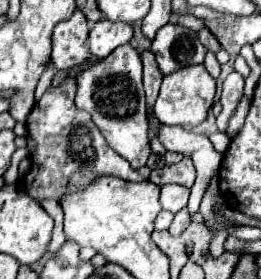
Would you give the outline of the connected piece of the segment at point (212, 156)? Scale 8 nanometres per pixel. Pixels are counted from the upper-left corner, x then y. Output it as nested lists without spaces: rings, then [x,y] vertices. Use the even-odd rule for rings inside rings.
[[[163,125],[159,137],[161,137],[161,143],[167,149],[173,149],[173,151],[177,151],[177,153],[193,159],[197,176],[191,187],[187,205],[189,213],[192,216],[199,210],[202,197],[211,177],[219,171],[223,155],[213,149],[211,141],[205,135],[189,133],[183,127],[167,127],[167,125]]]

